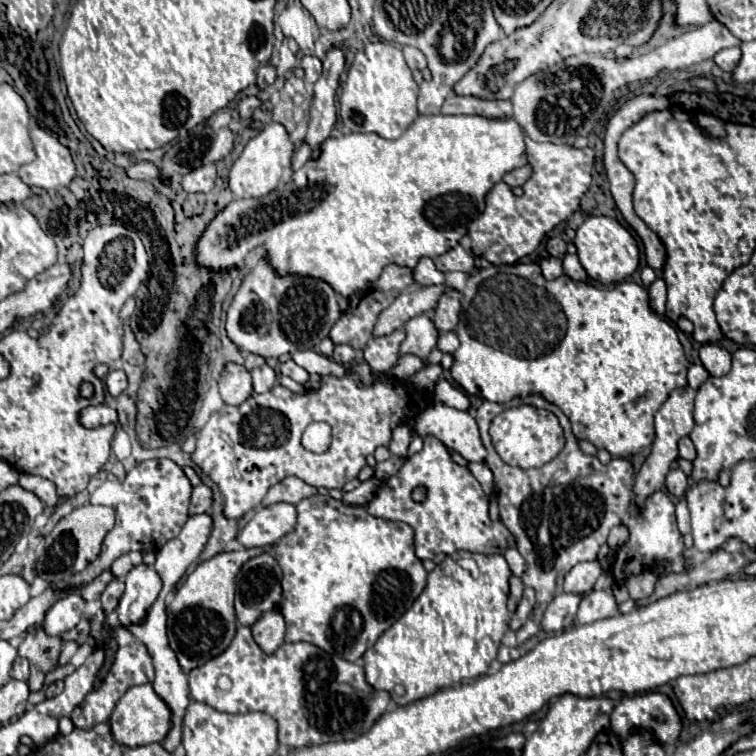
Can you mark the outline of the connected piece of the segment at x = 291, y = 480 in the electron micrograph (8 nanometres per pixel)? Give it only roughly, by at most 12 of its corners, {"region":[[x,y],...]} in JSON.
{"region":[[286,477],[266,493],[262,507],[282,501],[298,505],[316,495],[312,485]]}

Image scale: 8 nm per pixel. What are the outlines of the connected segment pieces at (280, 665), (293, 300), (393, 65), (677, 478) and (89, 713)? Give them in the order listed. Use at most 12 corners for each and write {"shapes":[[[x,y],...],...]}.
{"shapes":[[[240,627],[190,671],[196,701],[264,711],[292,749],[356,739],[390,693],[312,643]],[[268,257],[226,311],[240,351],[316,349],[338,319],[326,281]],[[366,43],[340,95],[350,131],[398,139],[418,117],[402,49]],[[680,469],[666,475],[666,489],[682,499],[688,477]],[[144,643],[120,647],[104,683],[70,719],[80,729],[108,721],[132,685],[154,679]]]}

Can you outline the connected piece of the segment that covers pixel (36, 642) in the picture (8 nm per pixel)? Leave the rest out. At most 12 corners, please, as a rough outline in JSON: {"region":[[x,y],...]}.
{"region":[[30,629],[18,655],[30,661],[30,691],[58,667],[62,637]]}

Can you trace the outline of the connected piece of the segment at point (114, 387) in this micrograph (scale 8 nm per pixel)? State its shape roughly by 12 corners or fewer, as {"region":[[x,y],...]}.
{"region":[[114,369],[106,375],[106,387],[118,397],[128,385],[126,373]]}

